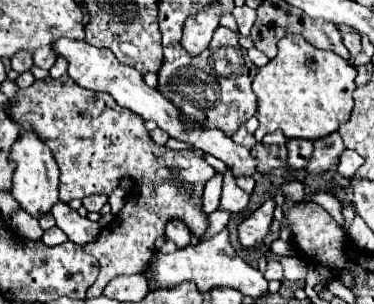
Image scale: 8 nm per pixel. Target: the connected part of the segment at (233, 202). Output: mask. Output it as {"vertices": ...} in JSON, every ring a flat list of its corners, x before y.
{"vertices":[[227,166,225,168,225,182,223,182,223,194,221,194,221,204,219,204,219,210,225,210,225,212,239,212,247,206,249,202,249,194,243,192,237,182,235,182,235,176,233,176,233,170]]}

